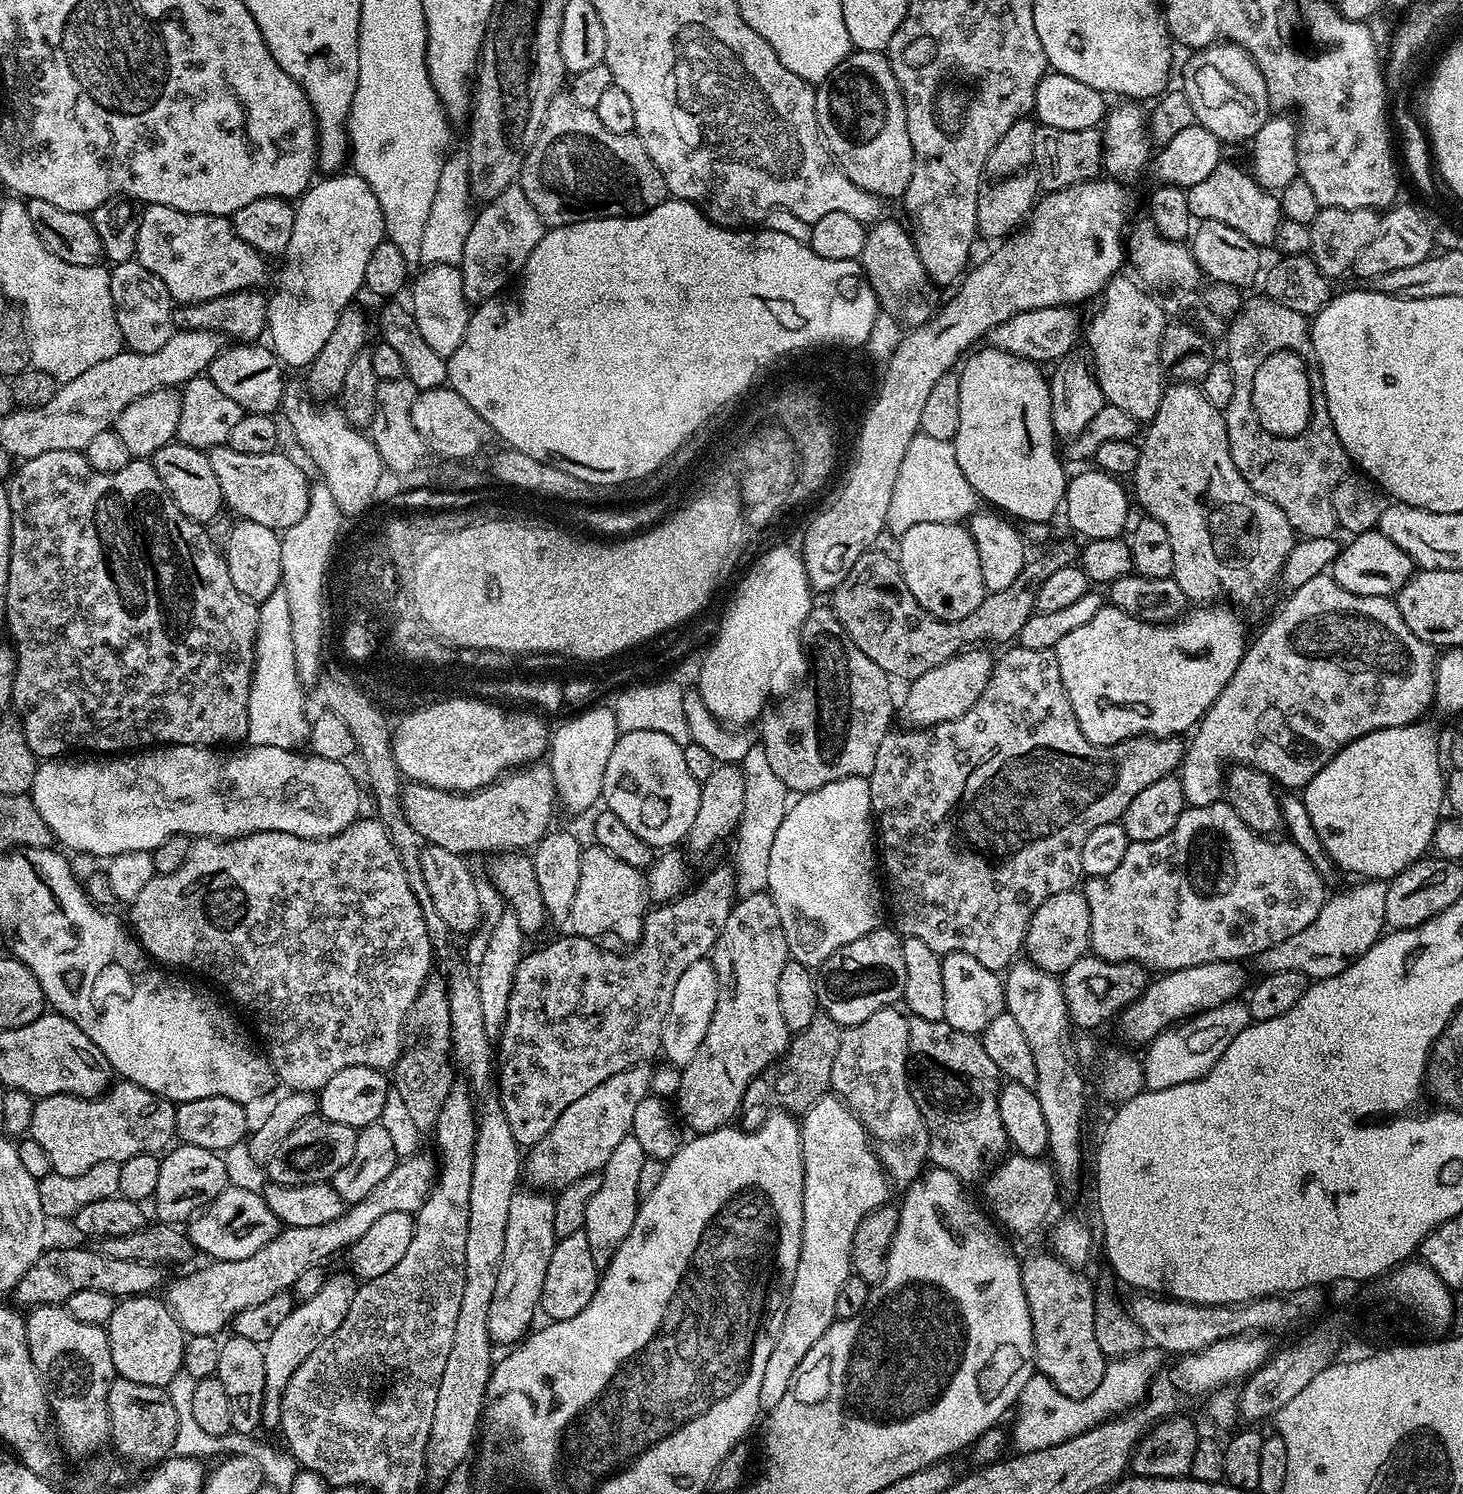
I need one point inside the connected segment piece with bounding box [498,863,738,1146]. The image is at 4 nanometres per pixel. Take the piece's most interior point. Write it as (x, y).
(579, 1013)

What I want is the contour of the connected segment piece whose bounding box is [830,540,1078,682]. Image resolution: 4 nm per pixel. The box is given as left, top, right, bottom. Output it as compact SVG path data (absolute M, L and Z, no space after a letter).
M1064 540L1061 544L1054 545L1049 552L1042 553L1037 560L1029 559L1024 565L1022 574L1018 574L1018 578L1014 578L1014 582L1010 582L1006 590L988 592L984 600L978 602L977 608L971 614L966 614L966 618L940 620L934 614L927 612L914 598L914 594L910 594L910 586L906 586L906 578L900 569L899 559L895 555L887 556L884 552L876 551L864 552L862 558L854 562L850 574L846 574L846 578L842 578L839 586L832 589L830 607L834 615L842 622L846 634L850 634L854 646L858 646L858 650L862 650L862 654L866 654L870 662L882 666L882 670L888 673L889 677L901 676L904 682L916 680L922 674L926 674L926 670L934 670L934 666L942 666L942 662L954 658L965 648L971 648L981 642L987 642L989 645L1004 643L1007 645L1015 641L1019 637L1022 626L1026 626L1026 622L1036 612L1036 599L1038 590L1042 590L1042 582L1046 582L1046 578L1050 578L1054 570L1062 570L1062 566L1073 563L1078 556L1077 545L1074 546L1070 541Z

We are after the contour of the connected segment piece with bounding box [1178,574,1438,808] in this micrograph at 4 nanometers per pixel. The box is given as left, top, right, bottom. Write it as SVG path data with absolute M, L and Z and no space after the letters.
M1325 574L1323 576L1315 576L1310 578L1310 582L1306 582L1302 586L1291 589L1288 601L1280 608L1280 613L1265 626L1260 632L1260 637L1256 641L1249 643L1244 650L1244 656L1238 662L1238 670L1234 670L1234 678L1230 678L1230 682L1226 682L1226 686L1222 690L1222 694L1218 694L1218 698L1208 707L1208 713L1202 717L1199 724L1196 725L1194 731L1191 733L1192 741L1187 741L1184 749L1184 759L1180 762L1178 769L1178 775L1182 782L1182 794L1184 795L1185 805L1197 808L1198 806L1210 806L1217 803L1222 796L1222 773L1225 771L1226 766L1235 766L1237 764L1247 764L1250 768L1257 768L1262 774L1266 774L1272 779L1281 789L1284 790L1303 790L1305 786L1310 783L1314 777L1318 774L1318 770L1322 770L1322 766L1326 766L1340 751L1344 749L1350 742L1354 742L1358 738L1362 738L1366 734L1376 732L1379 728L1401 728L1407 724L1415 724L1421 719L1420 716L1424 711L1433 707L1433 696L1435 694L1435 672L1438 652L1435 647L1426 642L1422 642L1422 638L1418 638L1418 634L1414 634L1414 630L1410 630L1410 626L1406 626L1406 622L1400 616L1400 611L1396 605L1395 599L1387 596L1359 596L1358 594L1350 594L1350 590L1342 590L1342 586L1335 584L1331 578L1331 575Z

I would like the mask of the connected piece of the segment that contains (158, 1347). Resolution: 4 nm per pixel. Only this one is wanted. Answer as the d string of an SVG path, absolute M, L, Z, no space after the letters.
M152 1294L121 1299L114 1314L110 1314L106 1327L110 1358L114 1358L119 1379L167 1388L169 1382L183 1369L186 1334L163 1299Z

